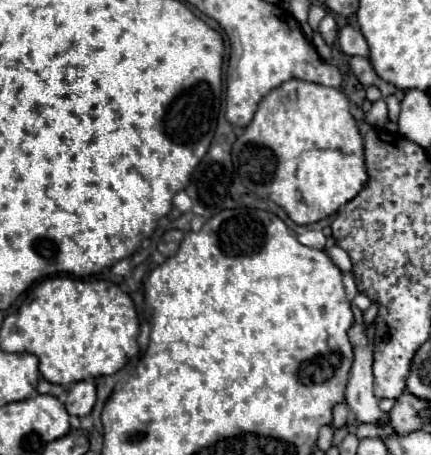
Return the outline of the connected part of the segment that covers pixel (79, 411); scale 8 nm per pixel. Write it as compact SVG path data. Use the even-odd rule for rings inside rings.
M79 381L69 389L65 407L69 415L85 417L95 405L95 385L91 381Z

